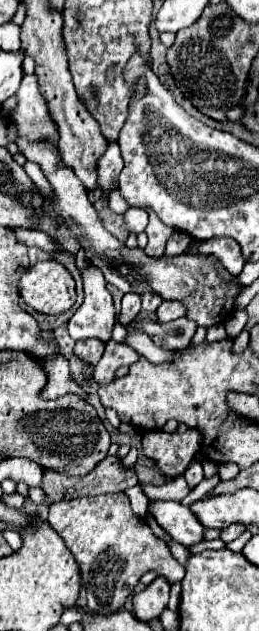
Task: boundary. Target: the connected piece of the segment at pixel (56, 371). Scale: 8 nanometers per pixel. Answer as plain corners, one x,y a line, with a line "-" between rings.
47,355
47,357
43,357
43,359
37,359
37,357
33,357
35,361
37,361
37,365
47,373
47,377
49,377
49,381
47,381
47,385
45,385
45,389
43,389
43,393
41,393
41,397
43,399
57,399
57,397
61,397
61,395
77,395
77,397
81,397
81,399
87,399
87,395
85,395
85,391
71,379
71,373
69,373
69,363
67,363
67,359
63,357
63,355

